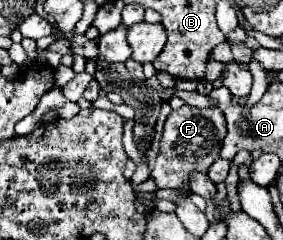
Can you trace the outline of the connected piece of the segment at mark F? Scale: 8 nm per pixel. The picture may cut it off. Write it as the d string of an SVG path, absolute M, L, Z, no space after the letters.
M184 105L172 111L164 123L164 133L160 139L160 149L150 171L156 187L182 187L190 181L192 171L208 173L210 165L220 157L220 145L226 137L226 121L218 107L198 109Z

